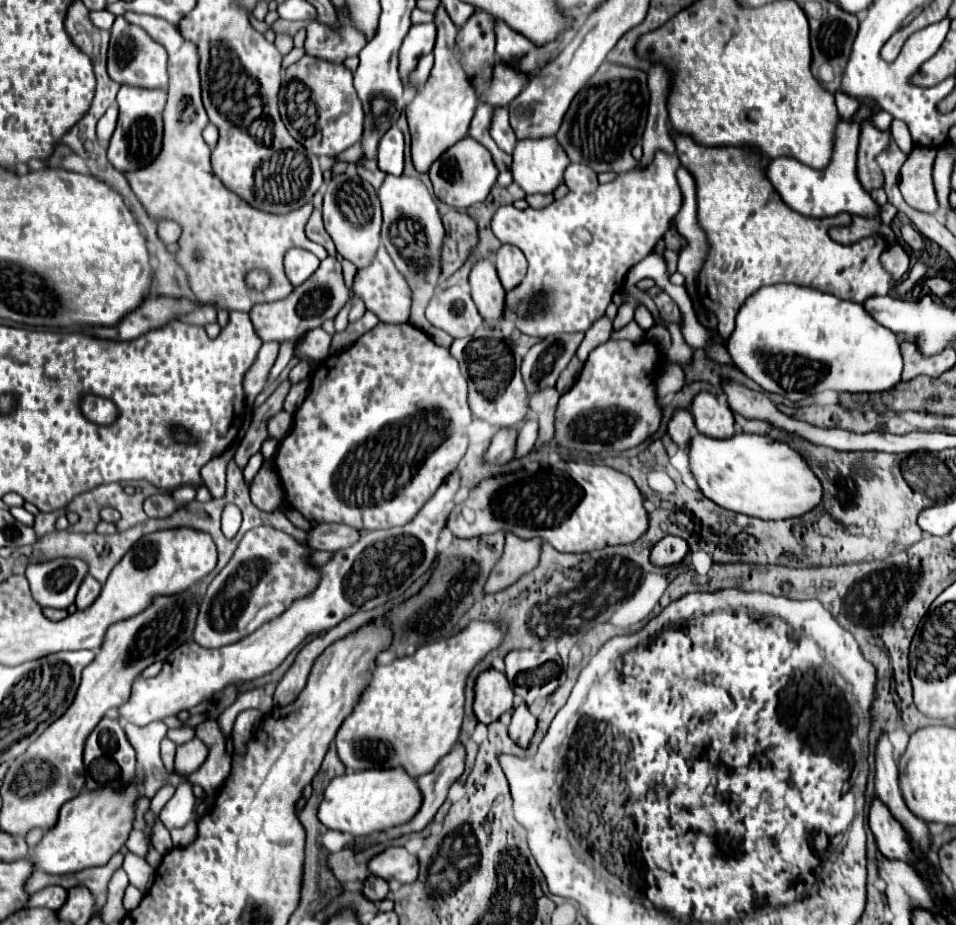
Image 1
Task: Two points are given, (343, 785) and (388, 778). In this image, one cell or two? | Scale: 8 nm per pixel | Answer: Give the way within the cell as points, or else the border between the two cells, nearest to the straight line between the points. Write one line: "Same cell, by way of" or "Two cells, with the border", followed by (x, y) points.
Same cell, by way of (365, 780)

